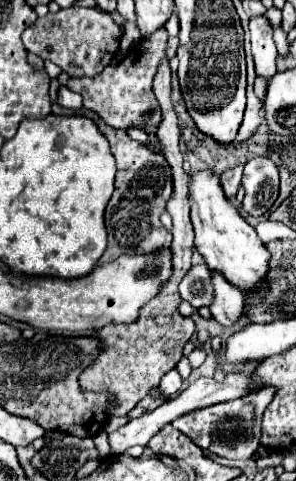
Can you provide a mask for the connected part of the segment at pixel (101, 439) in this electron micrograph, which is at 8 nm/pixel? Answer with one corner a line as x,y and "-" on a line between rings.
101,431
100,433
96,434
93,438
101,458
108,457
111,455
110,445
107,436
108,433
106,433
105,431

